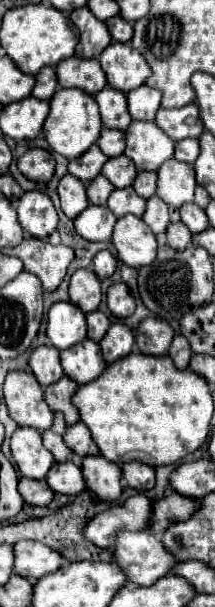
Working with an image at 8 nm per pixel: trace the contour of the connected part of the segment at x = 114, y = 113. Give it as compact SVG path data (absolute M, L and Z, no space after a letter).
M105 87L95 95L95 101L99 103L99 111L101 111L101 119L105 127L121 129L121 131L129 127L131 115L127 111L127 99L123 91Z

